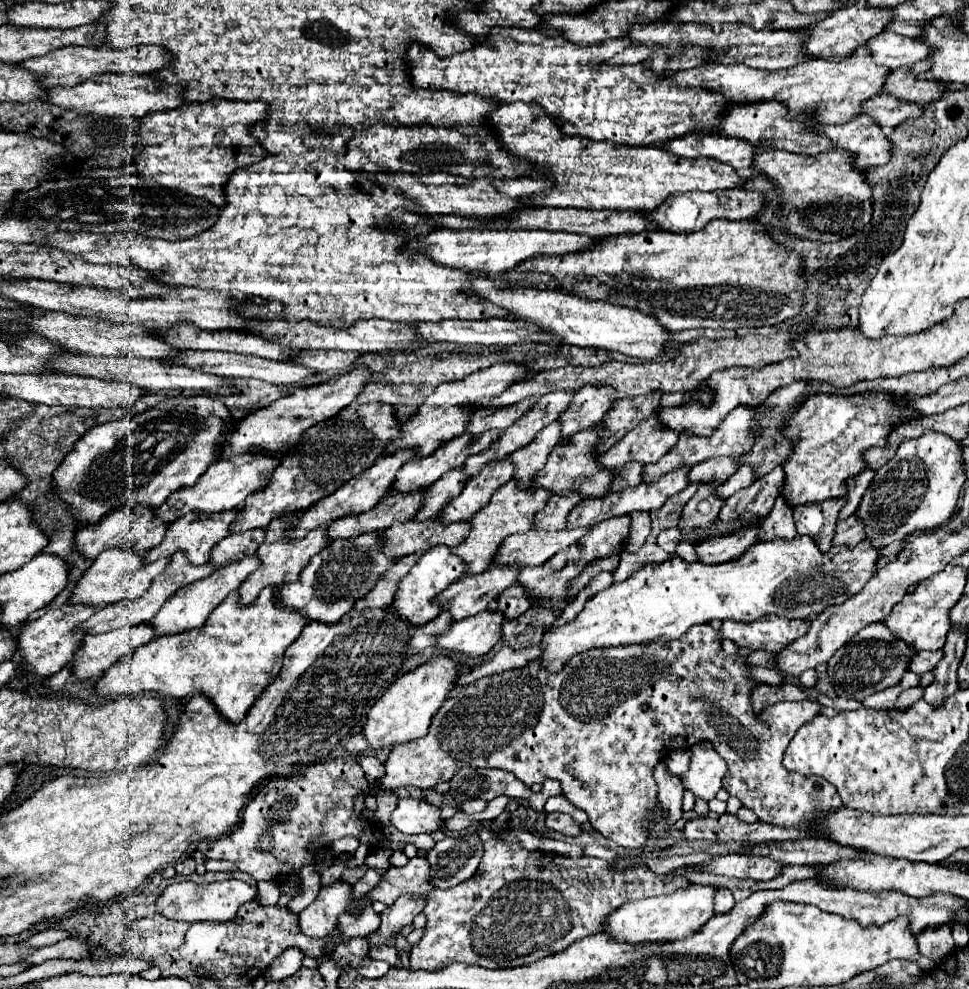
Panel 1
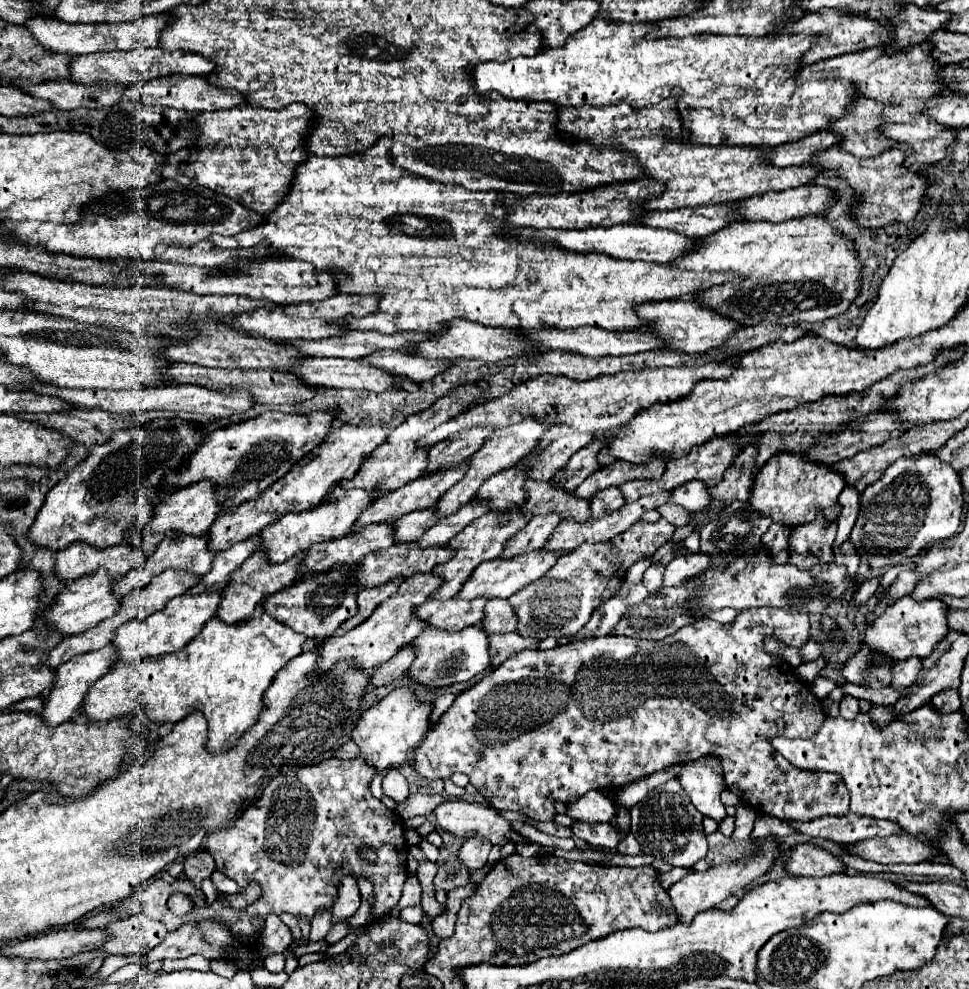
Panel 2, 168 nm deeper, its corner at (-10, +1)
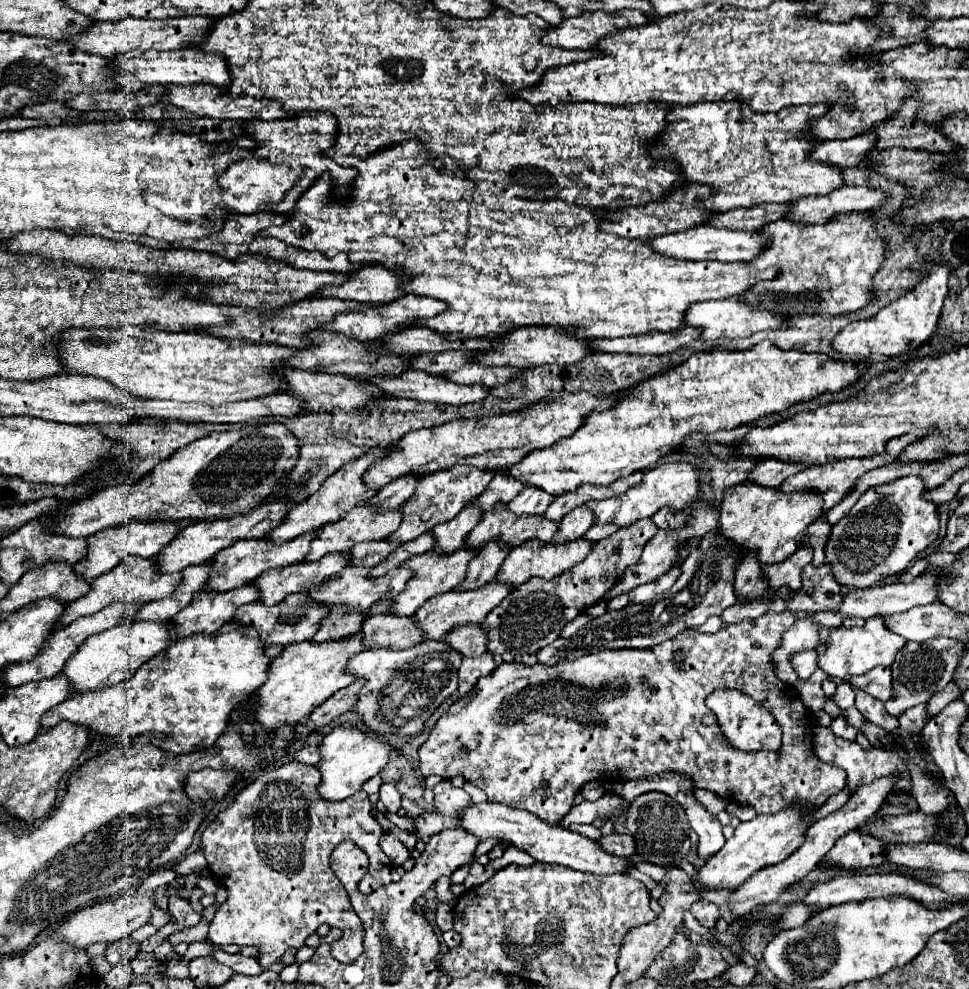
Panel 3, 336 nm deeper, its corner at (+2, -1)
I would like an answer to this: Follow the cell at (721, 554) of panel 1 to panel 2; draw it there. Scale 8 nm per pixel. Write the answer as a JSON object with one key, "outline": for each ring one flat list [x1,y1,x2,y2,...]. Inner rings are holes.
{"outline":[[686,553,676,557,672,563,666,565,666,573,664,573,664,585,672,587,672,585,680,585,686,577,692,577,700,571,704,571,710,565,712,557,708,557,706,553]]}

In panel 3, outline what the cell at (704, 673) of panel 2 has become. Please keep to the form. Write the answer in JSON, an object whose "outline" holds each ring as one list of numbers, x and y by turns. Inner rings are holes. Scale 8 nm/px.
{"outline":[[784,611,784,613,766,613,766,615,762,615,760,619,754,619,754,621,742,621,738,625,722,627,718,633,712,633,712,635,704,635,704,633,698,633,694,629,684,629,674,639,664,641,662,645,656,645,656,647,600,651,600,653,590,653,590,655,578,657,574,661,558,663,554,667,544,667,544,665,524,667,520,663,502,663,500,667,496,667,496,671,490,677,482,677,468,697,456,699,454,705,438,719,436,727,432,729,430,737,428,737,428,741,420,747,420,769,422,769,424,777,438,775,442,779,450,779,450,777,462,775,468,783,484,789,486,795,488,795,488,801,492,801,492,803,504,803,504,805,510,805,510,807,516,807,516,809,530,811,530,813,534,813,536,817,544,819,550,825,558,825,558,821,562,819,562,813,566,813,566,811,572,809,574,797,580,792,579,789,576,789,576,785,574,785,576,783,582,787,583,784,591,779,598,779,598,781,620,781,620,779,652,777,652,775,666,773,666,771,688,775,694,781,696,789,706,789,706,791,712,791,712,793,716,793,720,797,726,797,728,801,734,801,734,803,740,803,740,805,750,805,760,815,762,813,776,813,776,811,784,809,786,805,790,805,796,799,802,805,806,805,806,807,822,807,830,795,836,795,836,793,840,793,844,789,844,785,846,785,844,769,816,759,816,755,812,751,812,715,804,707,804,703,800,701,796,689,792,685,788,685,788,683,782,683,774,675,774,669,772,669,772,663,770,663,770,655,778,647,782,633,794,621,796,621,796,615,790,613,790,611],[718,687,738,689,738,691,750,695,756,703,762,703,776,717,778,725,784,731,782,747,776,753,772,753,772,751,746,753,746,751,736,751,736,749,732,749,732,747,728,747,724,743,724,737,720,735,720,727,716,723,716,717,712,715,712,711,704,703,706,695,710,695]]}

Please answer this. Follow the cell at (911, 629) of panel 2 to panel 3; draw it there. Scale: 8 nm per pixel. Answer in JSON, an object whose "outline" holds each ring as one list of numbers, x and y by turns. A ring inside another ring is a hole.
{"outline":[[872,617,866,621,864,627,852,627,852,629,846,629,846,627,838,627,838,631,834,629,824,647,826,651,822,655,818,655,818,667,828,675,828,677,838,677,842,681,846,681,848,677,852,675,862,675,870,669,874,669,876,665,886,665,890,667,896,653,900,651,900,647,904,645,906,641,900,637,900,635,894,635,892,631,888,631,882,623,880,617]]}

